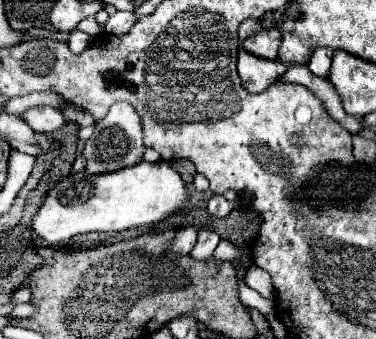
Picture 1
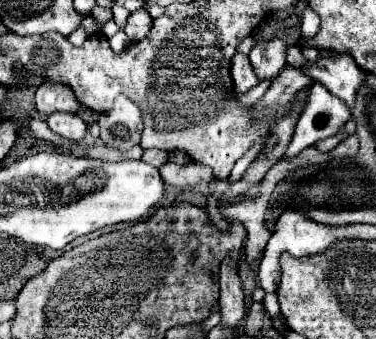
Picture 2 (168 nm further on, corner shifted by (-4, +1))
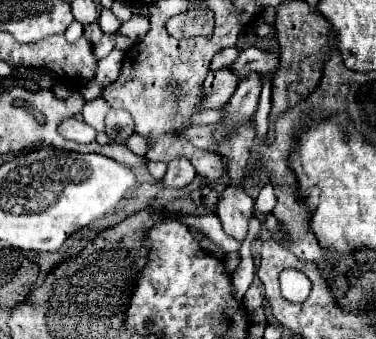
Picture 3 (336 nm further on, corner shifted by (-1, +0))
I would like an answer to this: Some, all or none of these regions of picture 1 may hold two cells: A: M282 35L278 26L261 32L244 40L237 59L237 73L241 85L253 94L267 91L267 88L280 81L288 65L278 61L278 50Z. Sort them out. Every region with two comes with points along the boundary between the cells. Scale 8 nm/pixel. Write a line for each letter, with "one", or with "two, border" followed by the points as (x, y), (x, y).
A: two, border (241, 48), (258, 57), (277, 60)

